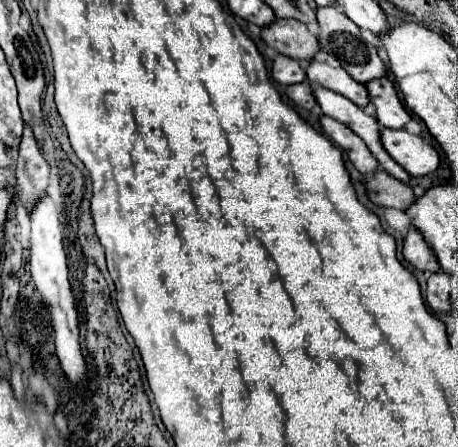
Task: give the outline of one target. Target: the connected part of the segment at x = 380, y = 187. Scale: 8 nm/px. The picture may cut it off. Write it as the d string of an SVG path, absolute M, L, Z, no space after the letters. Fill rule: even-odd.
M378 169L374 173L374 177L366 185L366 191L368 191L370 201L380 207L392 207L392 209L406 211L416 201L412 187L394 179L384 169Z

